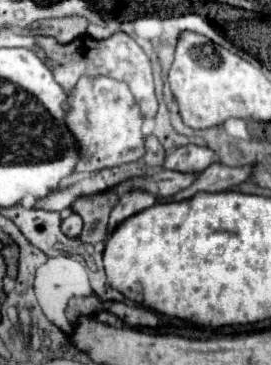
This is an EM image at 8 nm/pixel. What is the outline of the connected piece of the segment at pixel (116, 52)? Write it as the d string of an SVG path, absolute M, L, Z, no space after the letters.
M115 33L109 39L97 41L91 39L89 35L83 35L67 45L59 45L51 37L37 37L37 43L49 53L51 63L55 65L55 81L65 89L71 91L75 81L81 75L97 77L97 75L107 75L117 81L125 81L135 95L141 111L145 117L153 117L157 113L157 99L155 99L155 89L153 89L153 75L151 75L151 63L149 57L143 53L143 49L125 33Z

